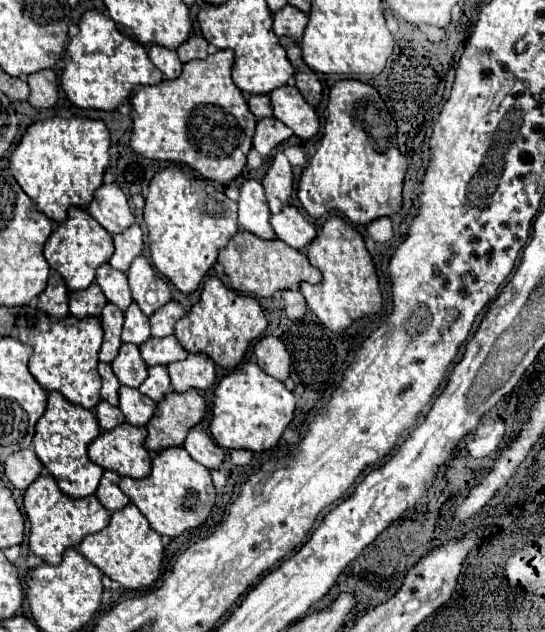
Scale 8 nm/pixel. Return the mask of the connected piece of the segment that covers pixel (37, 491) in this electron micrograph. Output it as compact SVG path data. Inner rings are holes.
M42 474L38 476L24 492L24 510L30 522L30 534L28 534L28 546L30 550L40 556L48 564L60 564L62 554L66 548L78 546L80 540L88 534L100 532L104 526L108 526L110 514L102 508L96 496L86 498L70 498L64 492L60 492L54 476Z

